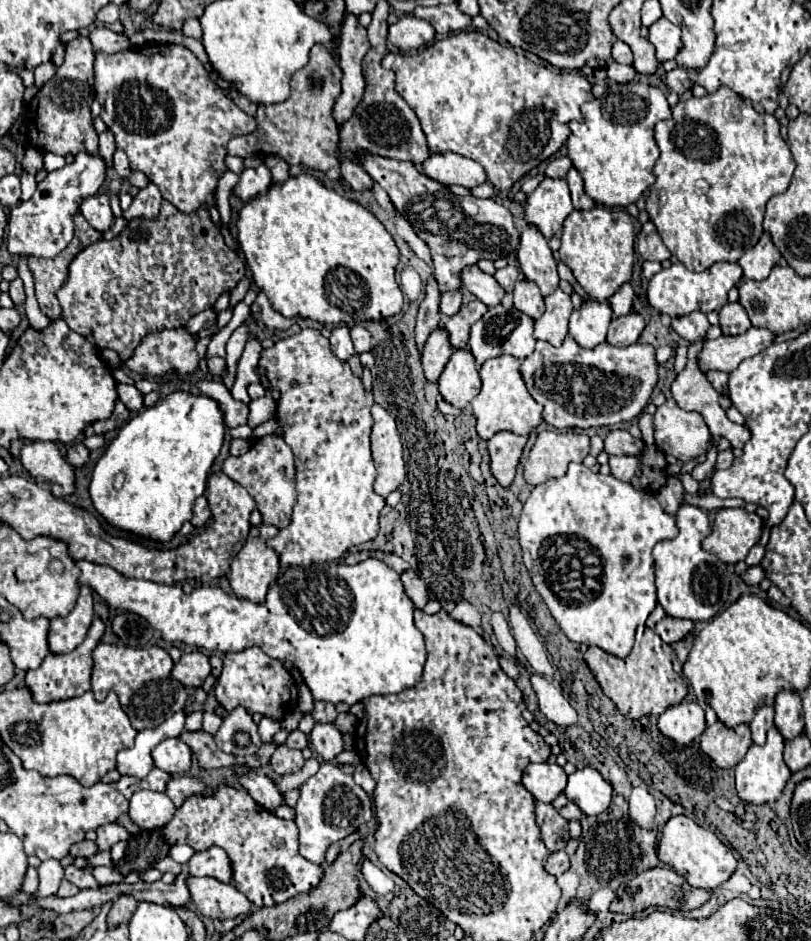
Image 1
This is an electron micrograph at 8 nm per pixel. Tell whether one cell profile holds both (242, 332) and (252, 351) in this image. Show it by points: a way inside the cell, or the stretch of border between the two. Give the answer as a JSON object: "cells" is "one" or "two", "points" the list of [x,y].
{"cells":"two","points":[[230,389],[233,388],[237,365],[247,344],[247,339],[249,339]]}

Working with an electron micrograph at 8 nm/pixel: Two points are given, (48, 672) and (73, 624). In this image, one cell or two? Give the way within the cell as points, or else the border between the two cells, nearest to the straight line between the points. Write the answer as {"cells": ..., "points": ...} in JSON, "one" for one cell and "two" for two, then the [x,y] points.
{"cells":"two","points":[[51,653],[61,654],[74,650],[86,638],[94,619]]}

